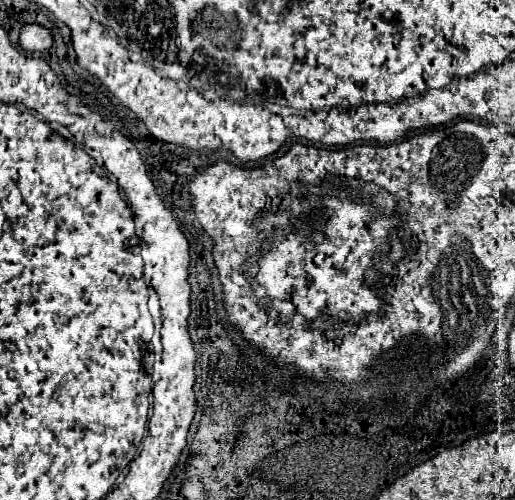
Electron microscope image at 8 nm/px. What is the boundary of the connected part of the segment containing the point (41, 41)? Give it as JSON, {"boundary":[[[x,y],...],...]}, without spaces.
{"boundary":[[[23,24],[21,34],[19,34],[19,44],[21,44],[21,48],[25,48],[29,52],[43,52],[43,50],[51,48],[53,38],[51,38],[49,30],[39,24]]]}

